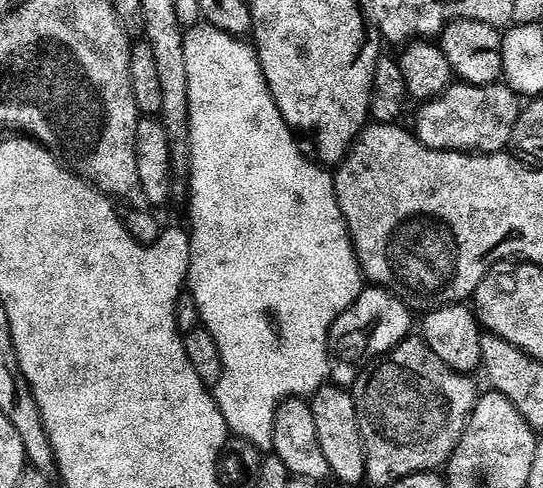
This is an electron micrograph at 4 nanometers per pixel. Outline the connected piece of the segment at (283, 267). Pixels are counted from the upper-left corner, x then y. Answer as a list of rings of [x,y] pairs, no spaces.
[[[195,26],[186,33],[184,62],[188,62],[188,102],[190,103],[190,186],[188,189],[188,205],[190,204],[190,224],[188,223],[188,231],[190,233],[190,275],[188,277],[188,292],[189,295],[193,296],[196,306],[200,310],[200,318],[202,319],[201,327],[208,329],[212,334],[212,338],[216,338],[216,346],[220,346],[220,358],[224,358],[224,374],[212,391],[214,393],[214,401],[218,403],[220,410],[224,414],[224,422],[226,423],[227,429],[229,429],[237,439],[252,442],[261,452],[266,454],[274,447],[274,423],[276,422],[276,414],[278,413],[279,406],[286,400],[313,397],[314,393],[320,391],[327,383],[330,375],[328,350],[329,331],[332,328],[332,324],[356,302],[358,296],[364,289],[364,277],[362,275],[362,267],[360,267],[358,259],[356,258],[354,243],[350,241],[350,227],[346,224],[344,214],[340,210],[340,202],[336,198],[333,175],[331,175],[321,163],[313,162],[314,164],[310,164],[309,158],[298,149],[298,144],[294,141],[295,133],[280,114],[280,110],[276,106],[276,102],[270,93],[270,87],[266,84],[266,79],[262,73],[262,64],[258,61],[258,53],[249,43],[247,43],[248,45],[245,43],[247,43],[245,39],[209,26]]]

